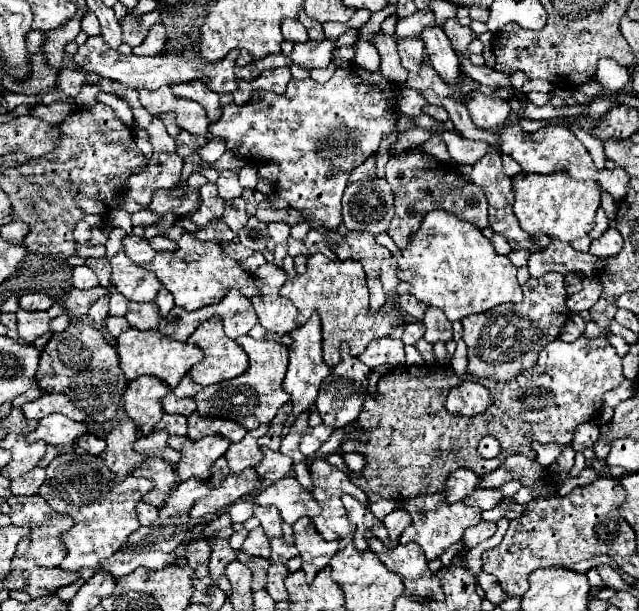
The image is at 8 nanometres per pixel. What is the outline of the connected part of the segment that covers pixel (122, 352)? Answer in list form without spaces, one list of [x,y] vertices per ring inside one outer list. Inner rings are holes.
[[[132,327],[120,333],[120,337],[116,339],[116,351],[120,359],[120,369],[124,371],[128,381],[138,379],[142,375],[152,375],[152,377],[162,379],[170,387],[176,387],[180,379],[190,371],[190,367],[202,361],[202,349],[194,347],[194,343],[176,341],[158,331],[140,331]]]

